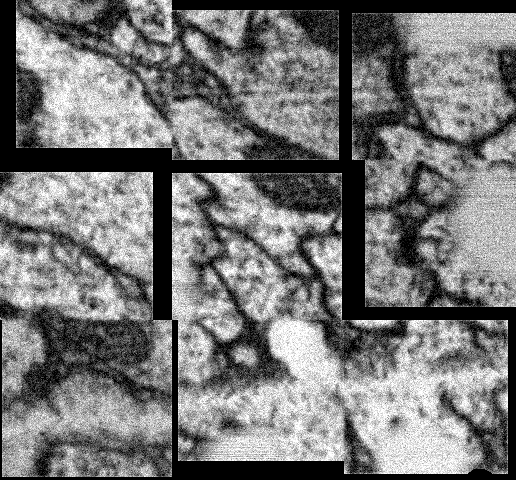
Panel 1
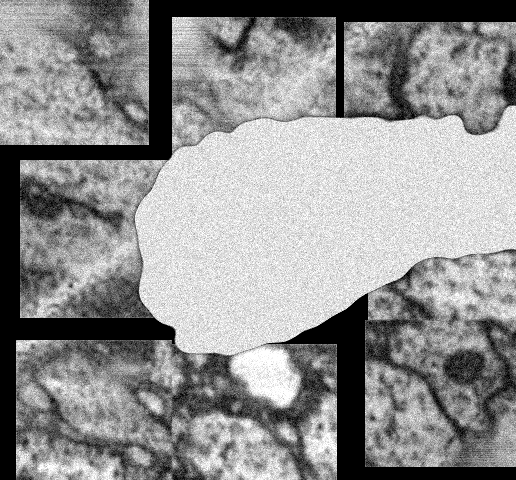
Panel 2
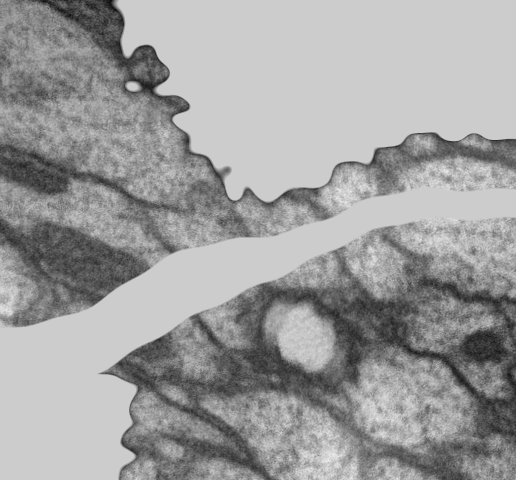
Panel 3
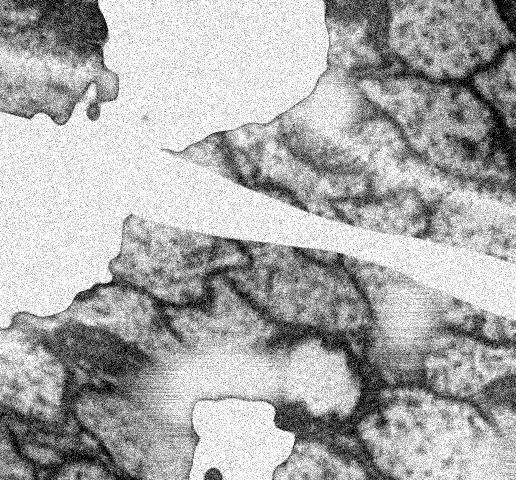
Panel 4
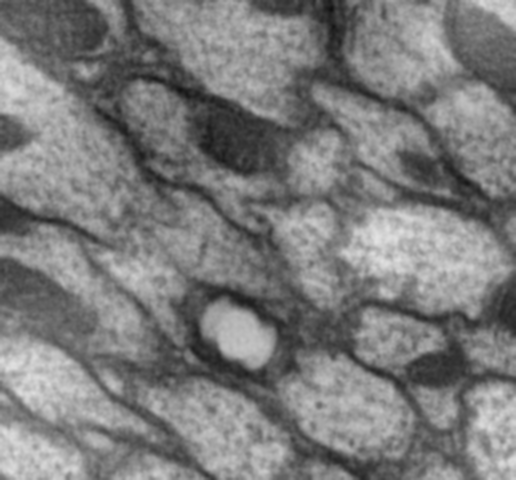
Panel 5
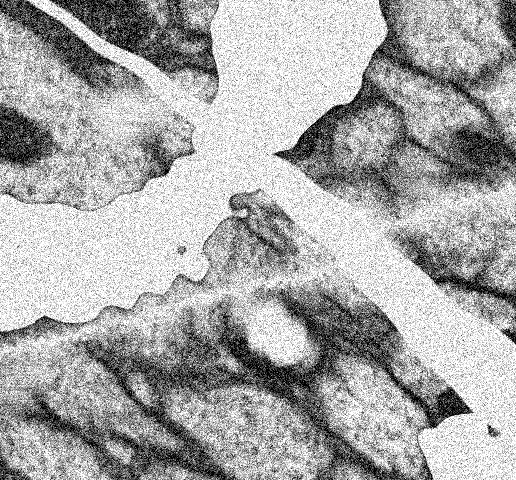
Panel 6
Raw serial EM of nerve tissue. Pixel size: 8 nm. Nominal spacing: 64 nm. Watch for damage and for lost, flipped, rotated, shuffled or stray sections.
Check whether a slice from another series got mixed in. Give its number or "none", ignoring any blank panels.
none

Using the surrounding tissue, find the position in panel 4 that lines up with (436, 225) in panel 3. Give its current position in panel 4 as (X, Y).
(478, 229)

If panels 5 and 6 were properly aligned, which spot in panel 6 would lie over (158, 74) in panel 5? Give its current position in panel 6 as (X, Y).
(208, 64)

